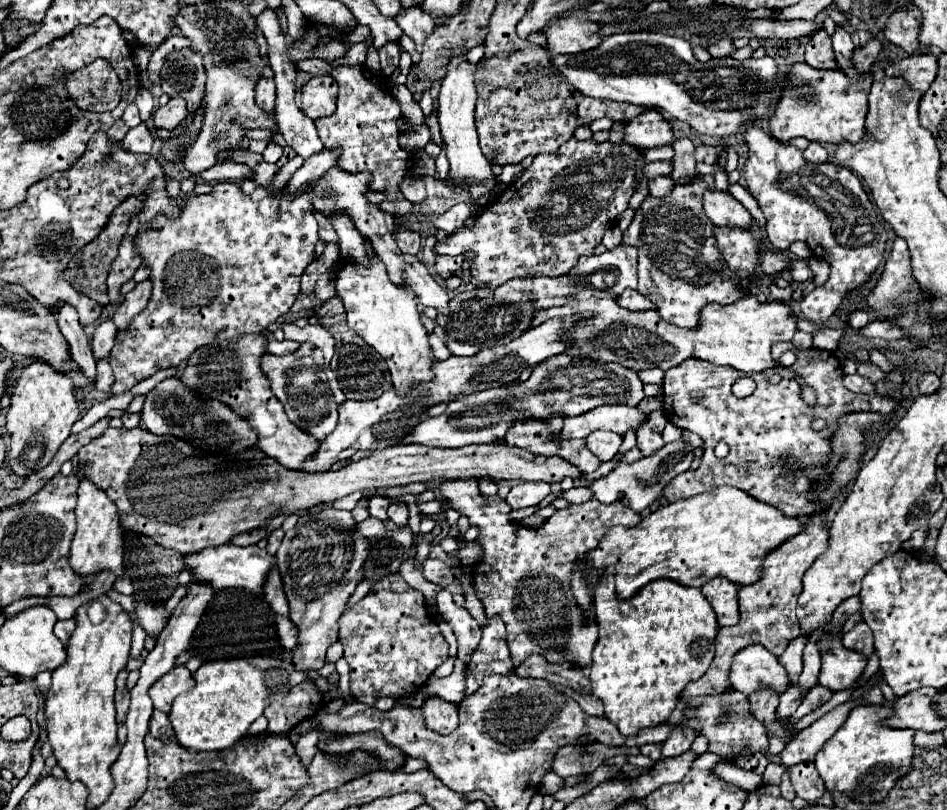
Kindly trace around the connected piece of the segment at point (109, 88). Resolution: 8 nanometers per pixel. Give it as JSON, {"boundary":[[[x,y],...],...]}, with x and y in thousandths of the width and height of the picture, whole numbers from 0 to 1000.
{"boundary":[[[111,72],[79,89],[71,89],[67,99],[73,119],[86,136],[117,138],[128,123],[128,101],[117,77]]]}

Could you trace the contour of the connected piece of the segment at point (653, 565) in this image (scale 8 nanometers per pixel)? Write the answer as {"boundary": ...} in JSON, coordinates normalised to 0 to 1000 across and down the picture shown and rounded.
{"boundary":[[[759,600],[751,607],[698,625],[671,652],[645,652],[635,672],[622,681],[620,691],[626,701],[649,701],[654,741],[666,738],[675,726],[694,714],[740,726],[751,714],[763,711],[778,723],[791,723],[806,711],[810,681],[842,662],[846,652],[850,652],[850,644],[844,640],[827,637],[820,627],[789,612],[780,602]]]}

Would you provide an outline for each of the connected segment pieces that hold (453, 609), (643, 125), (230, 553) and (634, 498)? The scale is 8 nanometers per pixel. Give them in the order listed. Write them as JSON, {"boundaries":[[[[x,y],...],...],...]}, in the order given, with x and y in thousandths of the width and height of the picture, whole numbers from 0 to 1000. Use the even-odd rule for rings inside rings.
{"boundaries":[[[[474,728],[461,731],[459,746],[461,746],[464,756],[470,760],[470,765],[474,768],[474,773],[478,775],[478,780],[480,780],[480,785],[483,785],[483,793],[485,793],[483,812],[485,812],[489,820],[495,820],[497,805],[499,805],[499,802],[504,800],[504,795],[506,795],[508,775],[504,773],[502,763],[499,763],[493,753],[480,748],[478,736],[476,736]]],[[[692,133],[681,136],[679,143],[673,143],[660,158],[660,175],[664,175],[666,180],[673,180],[675,185],[704,180],[704,178],[711,178],[711,173],[713,173],[713,165],[706,151]]],[[[235,672],[229,677],[219,677],[208,684],[197,684],[195,686],[195,701],[204,709],[206,719],[221,721],[225,728],[235,728],[235,726],[259,726],[267,731],[278,728],[278,719],[286,699],[290,696],[290,686],[282,684],[282,679],[276,679],[273,674],[246,674],[246,672]]],[[[723,541],[704,548],[702,553],[698,553],[694,560],[685,563],[685,565],[677,565],[671,573],[654,573],[643,588],[628,593],[622,602],[628,607],[628,615],[635,617],[637,622],[647,622],[647,620],[658,620],[660,625],[664,625],[671,632],[683,630],[692,617],[696,617],[698,605],[717,585],[725,583],[730,578],[732,570],[732,553],[725,548]]]]}

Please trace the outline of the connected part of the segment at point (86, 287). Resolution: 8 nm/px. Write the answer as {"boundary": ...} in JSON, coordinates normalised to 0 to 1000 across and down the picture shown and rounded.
{"boundary":[[[147,242],[134,244],[126,257],[121,257],[121,262],[117,264],[117,269],[115,269],[113,279],[109,281],[109,286],[107,286],[96,301],[92,301],[90,306],[86,306],[86,309],[77,316],[77,321],[75,321],[73,328],[71,328],[71,348],[73,348],[75,353],[79,353],[81,360],[98,368],[98,370],[100,370],[102,375],[107,375],[107,378],[113,378],[113,375],[115,375],[113,351],[111,351],[113,336],[115,336],[115,331],[117,331],[117,323],[119,323],[121,316],[124,316],[124,306],[126,306],[126,301],[128,301],[128,296],[130,296],[130,291],[132,291],[132,284],[134,284],[134,279],[136,279],[138,267],[143,267],[143,264],[149,262],[149,259],[151,259],[151,247],[147,247]]]}

